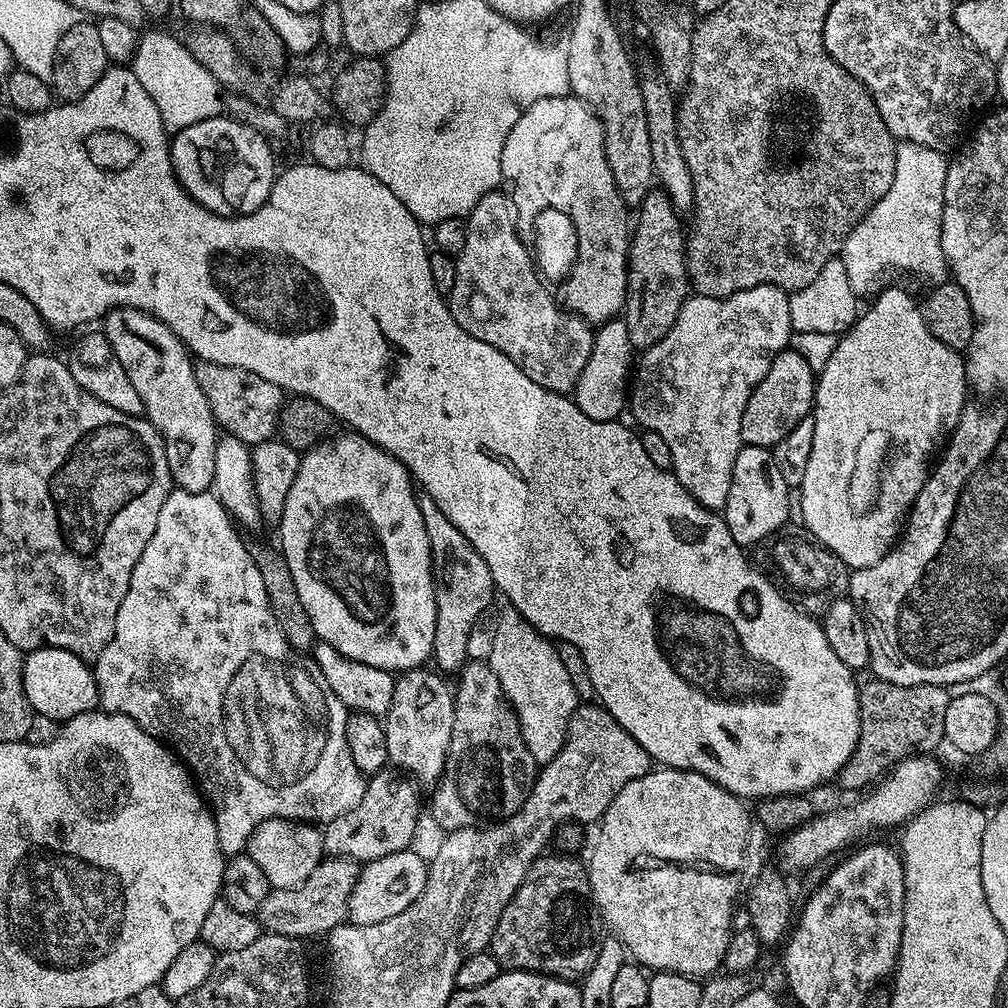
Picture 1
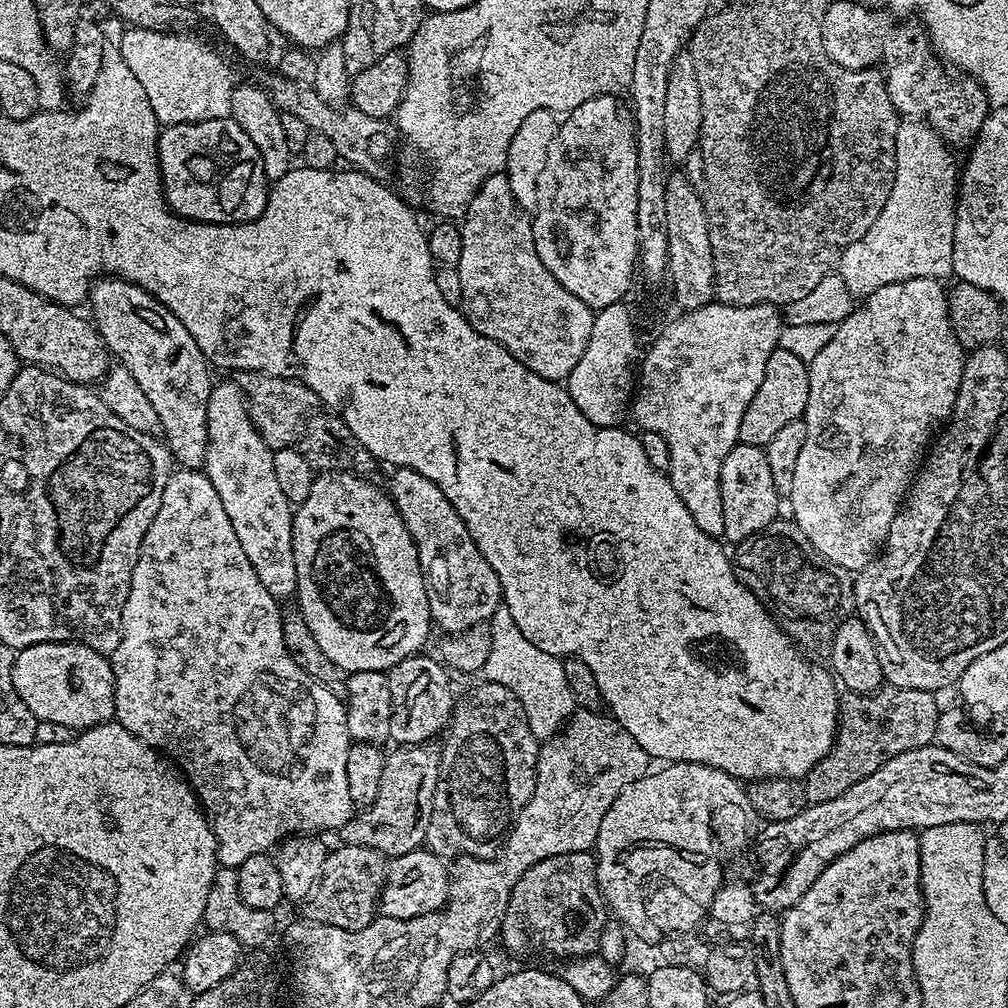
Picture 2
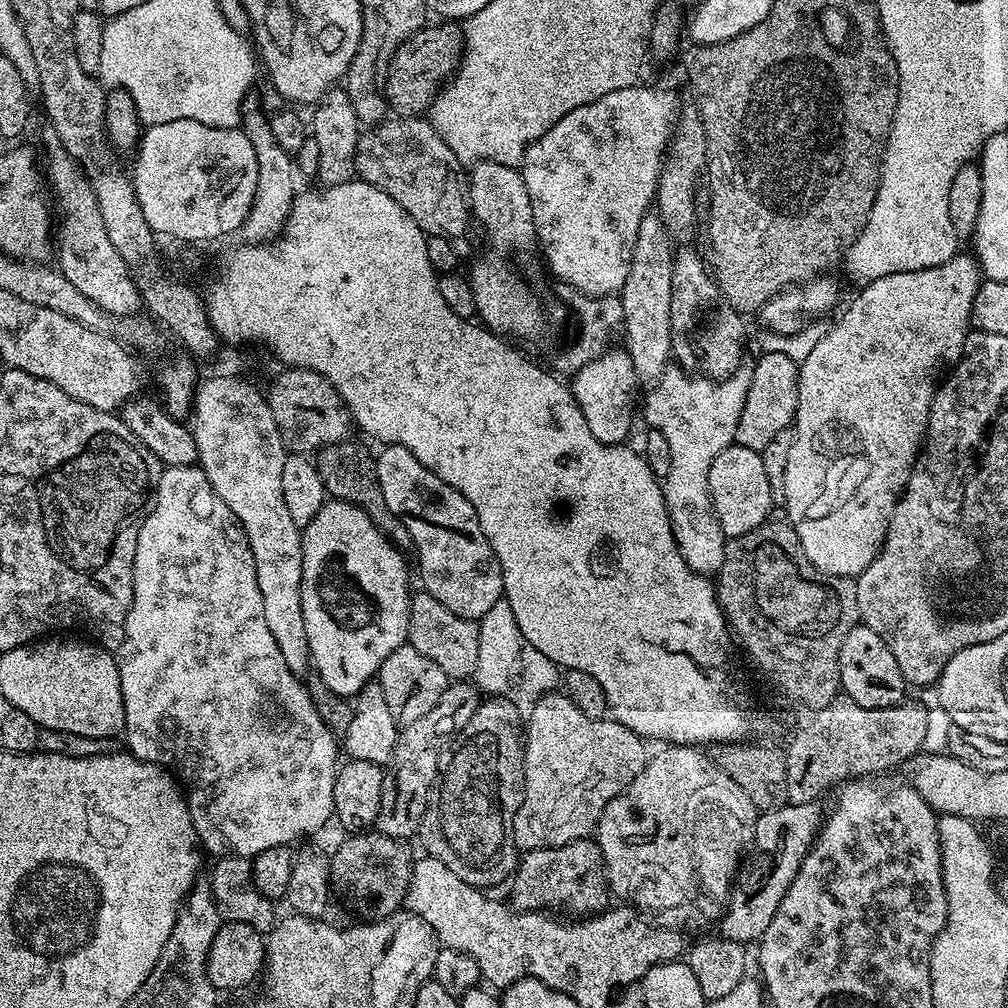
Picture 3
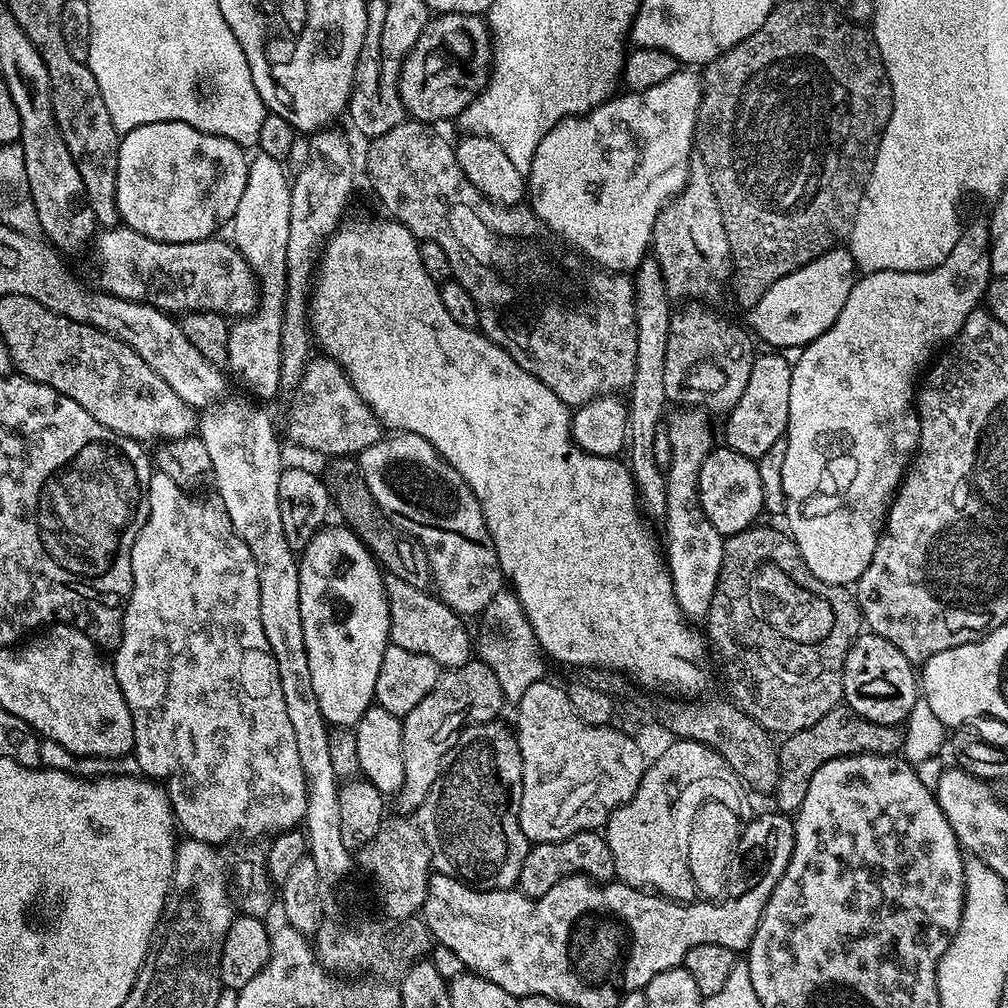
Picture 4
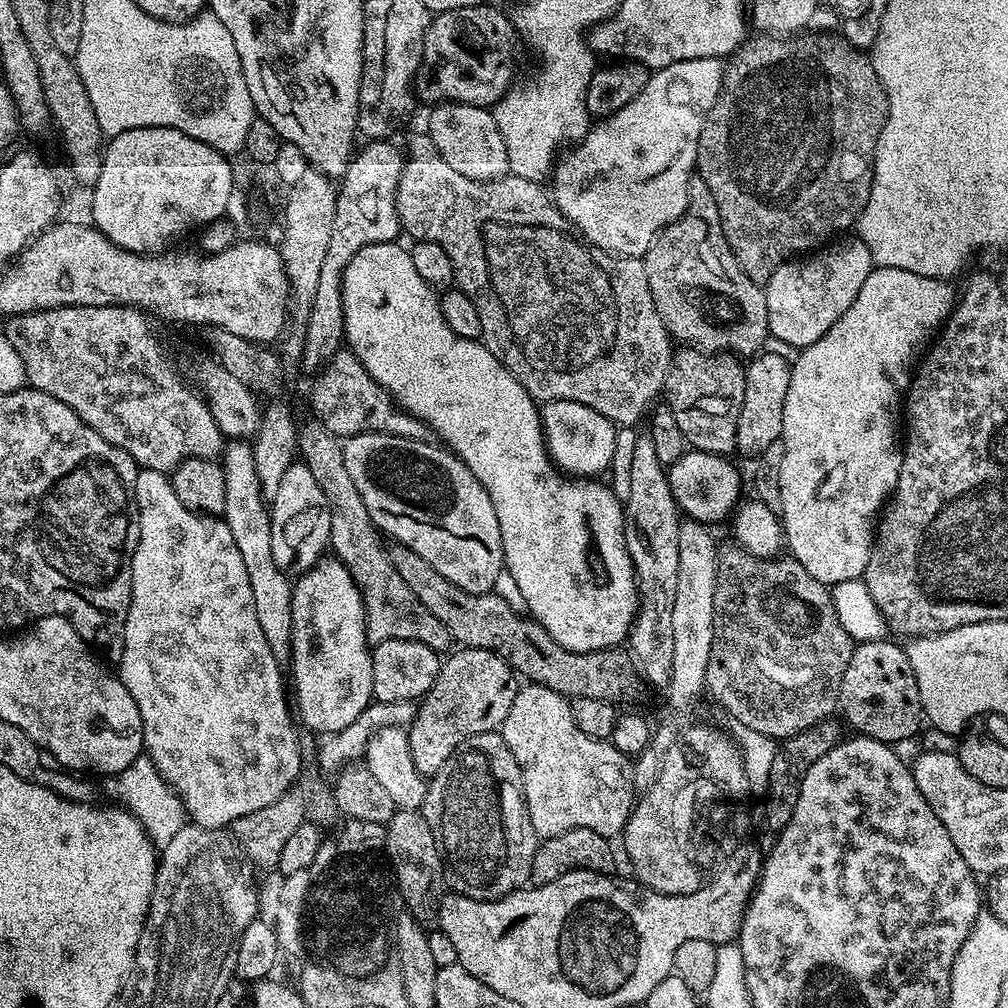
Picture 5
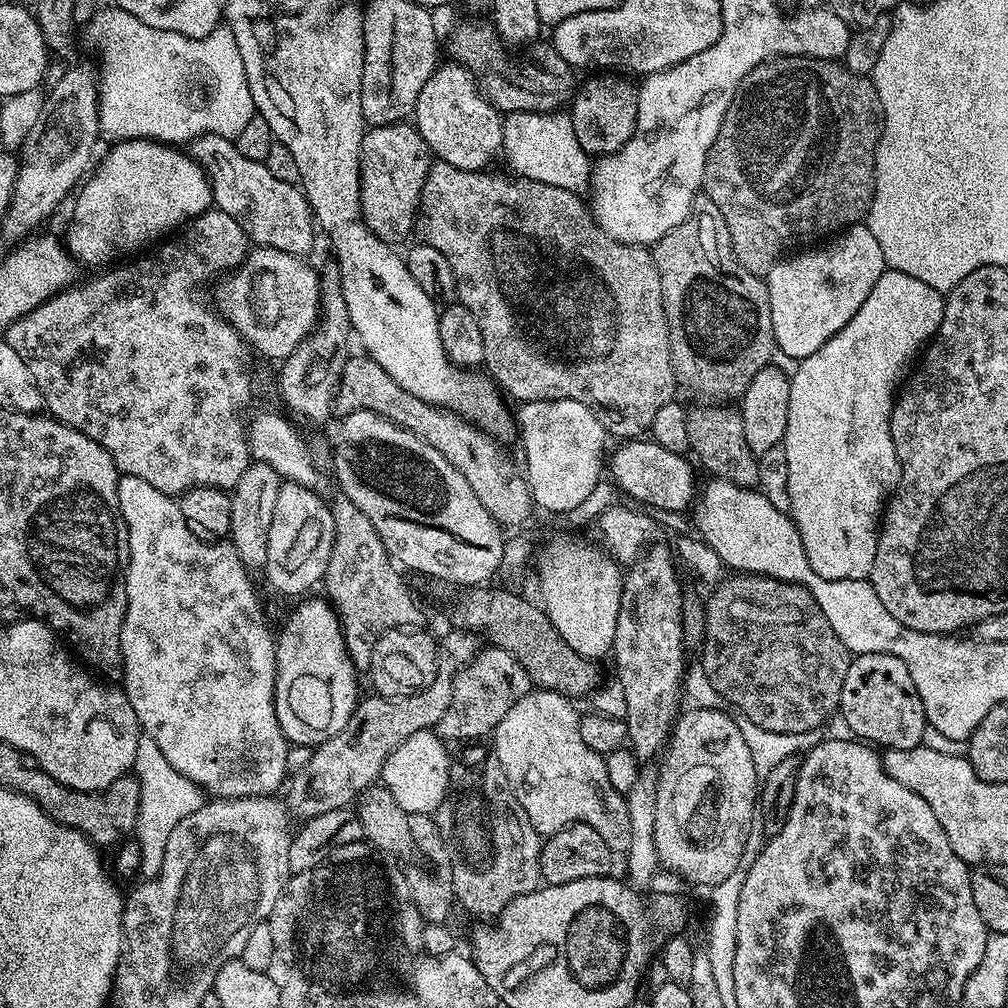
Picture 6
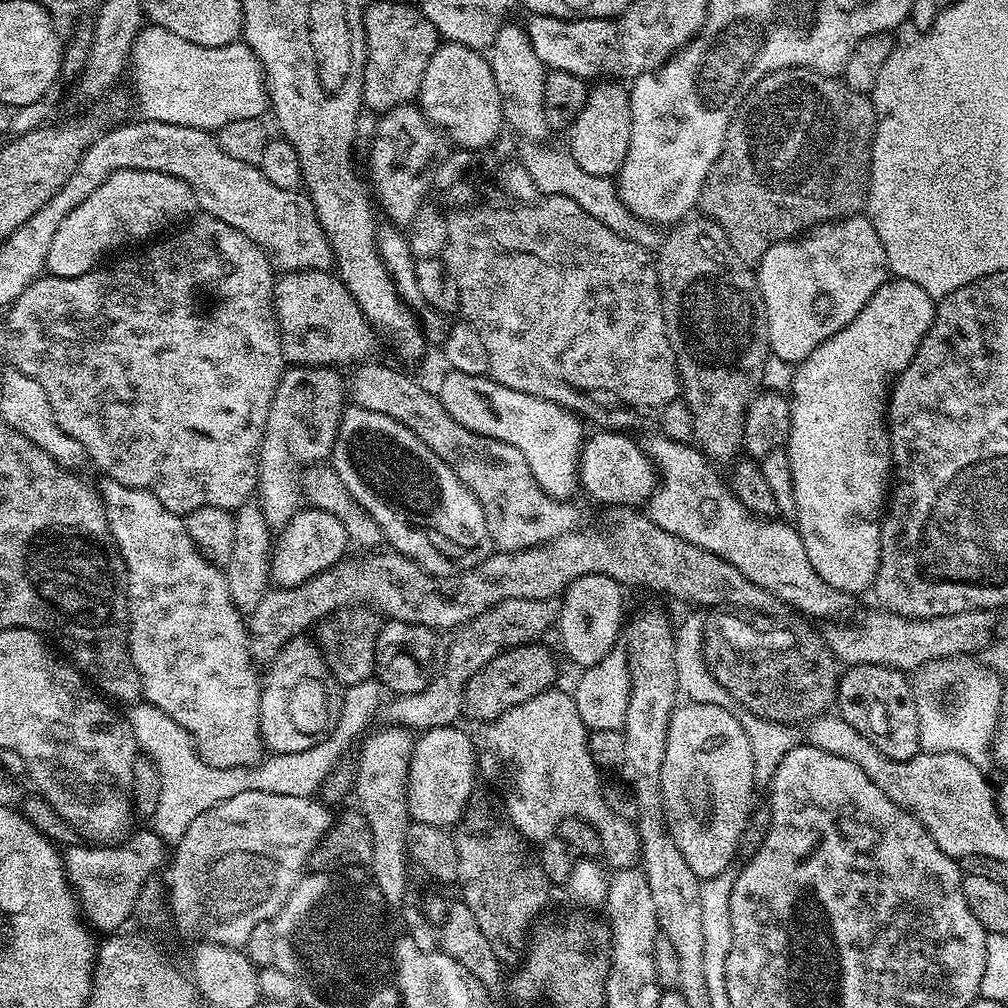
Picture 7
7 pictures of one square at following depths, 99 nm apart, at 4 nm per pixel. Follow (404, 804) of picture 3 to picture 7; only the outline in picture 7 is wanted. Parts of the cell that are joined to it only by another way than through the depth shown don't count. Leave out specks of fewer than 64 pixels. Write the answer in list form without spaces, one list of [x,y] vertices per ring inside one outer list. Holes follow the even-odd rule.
[[[540,642],[533,643],[531,646],[519,644],[517,648],[499,652],[493,660],[486,662],[486,666],[482,666],[482,670],[478,670],[478,674],[474,674],[474,678],[470,678],[470,682],[466,682],[463,715],[469,716],[472,720],[480,720],[479,722],[496,720],[502,714],[506,714],[506,710],[510,710],[522,702],[530,702],[530,698],[549,691],[555,685],[552,683],[556,680],[556,660],[552,657],[551,650],[543,648],[542,645],[543,643]]]

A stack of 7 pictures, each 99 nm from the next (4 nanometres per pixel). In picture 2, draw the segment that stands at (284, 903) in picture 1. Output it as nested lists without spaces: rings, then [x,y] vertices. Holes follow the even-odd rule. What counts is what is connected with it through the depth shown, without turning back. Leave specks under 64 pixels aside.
[[[341,843],[339,847],[329,851],[316,891],[308,897],[303,908],[308,915],[305,917],[313,924],[329,924],[353,932],[373,924],[388,866],[385,856],[370,846]]]

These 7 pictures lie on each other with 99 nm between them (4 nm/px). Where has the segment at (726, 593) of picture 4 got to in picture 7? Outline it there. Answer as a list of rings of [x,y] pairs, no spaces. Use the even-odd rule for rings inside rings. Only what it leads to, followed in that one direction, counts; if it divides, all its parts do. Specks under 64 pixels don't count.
[[[716,610],[705,622],[705,660],[718,684],[740,703],[741,708],[770,722],[799,726],[825,715],[831,709],[828,707],[836,704],[842,668],[836,655],[828,649],[823,635],[808,624],[784,624],[781,628],[768,629],[759,628],[743,618],[748,619],[728,610]]]

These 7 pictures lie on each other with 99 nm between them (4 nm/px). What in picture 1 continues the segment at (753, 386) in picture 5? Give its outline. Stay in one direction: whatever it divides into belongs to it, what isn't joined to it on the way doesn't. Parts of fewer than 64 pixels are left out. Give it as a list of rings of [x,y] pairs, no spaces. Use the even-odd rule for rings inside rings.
[[[791,350],[779,352],[770,362],[770,370],[762,382],[750,394],[750,402],[746,402],[746,410],[742,410],[741,441],[749,448],[775,448],[802,418],[812,411],[816,398],[816,382],[818,376],[810,368],[802,355]]]

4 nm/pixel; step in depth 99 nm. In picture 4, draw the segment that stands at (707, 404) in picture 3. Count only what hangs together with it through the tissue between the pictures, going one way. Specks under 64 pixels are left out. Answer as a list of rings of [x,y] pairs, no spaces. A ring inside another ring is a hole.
[[[692,406],[676,410],[671,416],[672,413],[667,417],[666,431],[672,457],[666,470],[666,514],[662,517],[664,532],[668,535],[666,563],[668,571],[672,573],[676,601],[685,617],[703,621],[714,598],[725,542],[725,537],[720,536],[714,526],[710,526],[710,518],[706,518],[698,494],[698,474],[702,462],[706,462],[714,447],[712,428],[708,425],[709,417]]]

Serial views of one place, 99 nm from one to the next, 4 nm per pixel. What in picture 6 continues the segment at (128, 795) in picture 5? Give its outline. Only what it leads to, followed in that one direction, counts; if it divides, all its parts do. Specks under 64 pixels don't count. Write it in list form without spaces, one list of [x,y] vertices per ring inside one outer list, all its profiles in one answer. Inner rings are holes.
[[[141,735],[136,751],[134,775],[140,784],[140,809],[138,822],[134,829],[135,839],[140,846],[141,858],[139,875],[144,880],[154,880],[162,870],[162,858],[166,854],[166,842],[174,831],[174,826],[186,818],[186,814],[194,814],[206,802],[206,793],[190,778],[178,774],[174,766],[166,760],[166,754],[158,748],[158,742],[151,736]]]

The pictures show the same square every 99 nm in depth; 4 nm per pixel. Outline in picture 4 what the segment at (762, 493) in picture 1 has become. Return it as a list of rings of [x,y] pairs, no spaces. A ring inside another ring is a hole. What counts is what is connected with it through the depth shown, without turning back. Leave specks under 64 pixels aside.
[[[727,446],[713,447],[706,462],[702,462],[698,474],[698,494],[702,510],[706,518],[710,518],[710,526],[714,526],[714,530],[725,538],[753,527],[764,512],[762,477],[758,474],[756,461]]]

